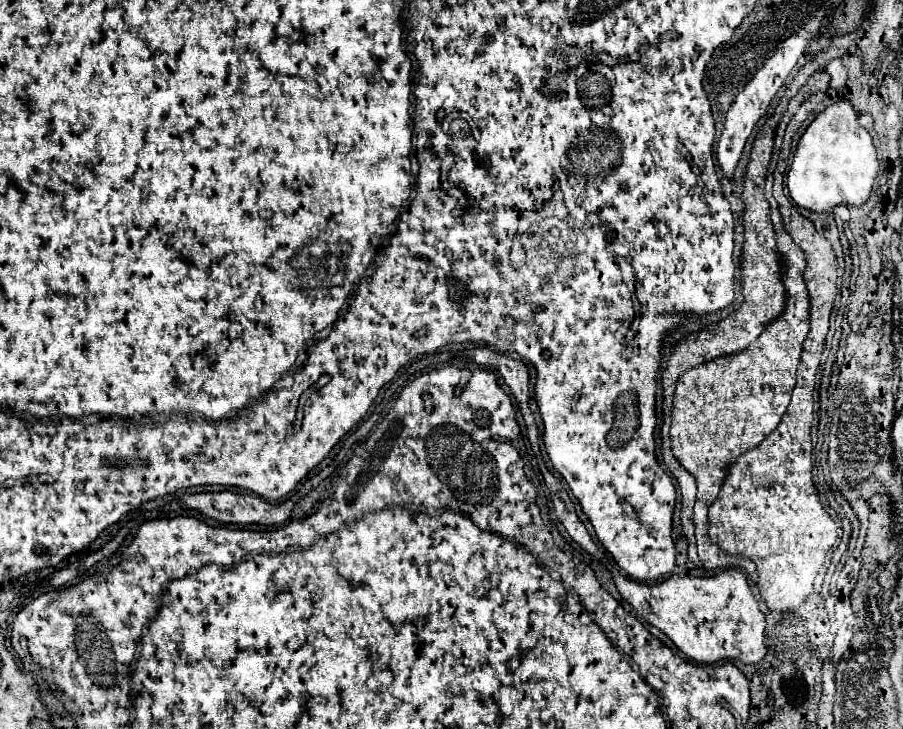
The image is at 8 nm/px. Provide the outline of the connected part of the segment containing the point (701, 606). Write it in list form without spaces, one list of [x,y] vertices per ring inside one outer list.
[[[612,564],[610,568],[614,570],[612,578],[622,598],[642,620],[662,630],[688,658],[708,664],[718,660],[756,664],[766,656],[766,618],[758,608],[758,600],[752,596],[744,572],[722,570],[720,574],[706,578],[670,576],[660,584],[648,586],[624,576]]]

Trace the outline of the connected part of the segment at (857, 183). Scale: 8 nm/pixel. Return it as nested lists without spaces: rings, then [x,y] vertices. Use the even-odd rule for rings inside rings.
[[[842,98],[820,112],[798,140],[786,182],[790,198],[800,208],[828,212],[838,204],[860,206],[868,200],[878,172],[876,150],[870,134],[858,122],[858,110]]]

